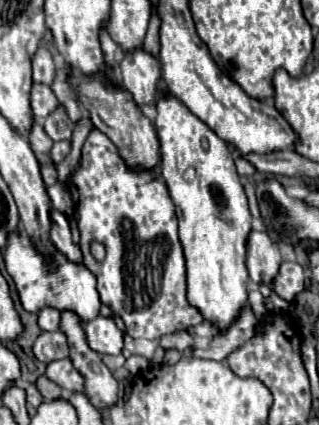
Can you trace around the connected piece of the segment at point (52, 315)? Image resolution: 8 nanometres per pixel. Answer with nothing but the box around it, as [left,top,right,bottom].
[39,307,59,331]

